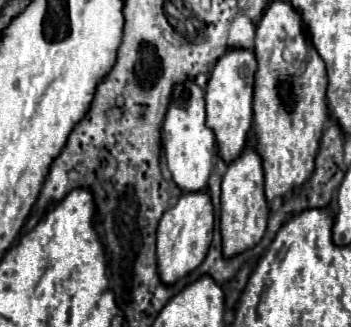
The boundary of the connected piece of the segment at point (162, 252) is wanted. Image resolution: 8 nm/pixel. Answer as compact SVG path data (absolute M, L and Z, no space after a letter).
M208 191L182 193L178 203L170 207L158 225L158 271L164 283L174 283L188 271L196 269L210 247L214 225L214 207Z

